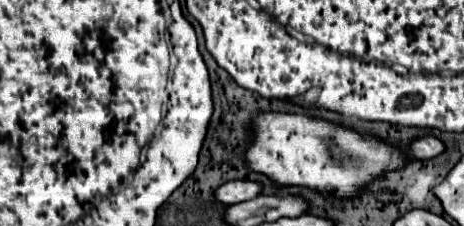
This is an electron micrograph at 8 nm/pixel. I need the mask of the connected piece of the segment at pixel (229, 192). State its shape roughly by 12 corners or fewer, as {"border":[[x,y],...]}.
{"border":[[229,181],[219,187],[217,199],[233,205],[263,191],[259,181]]}

